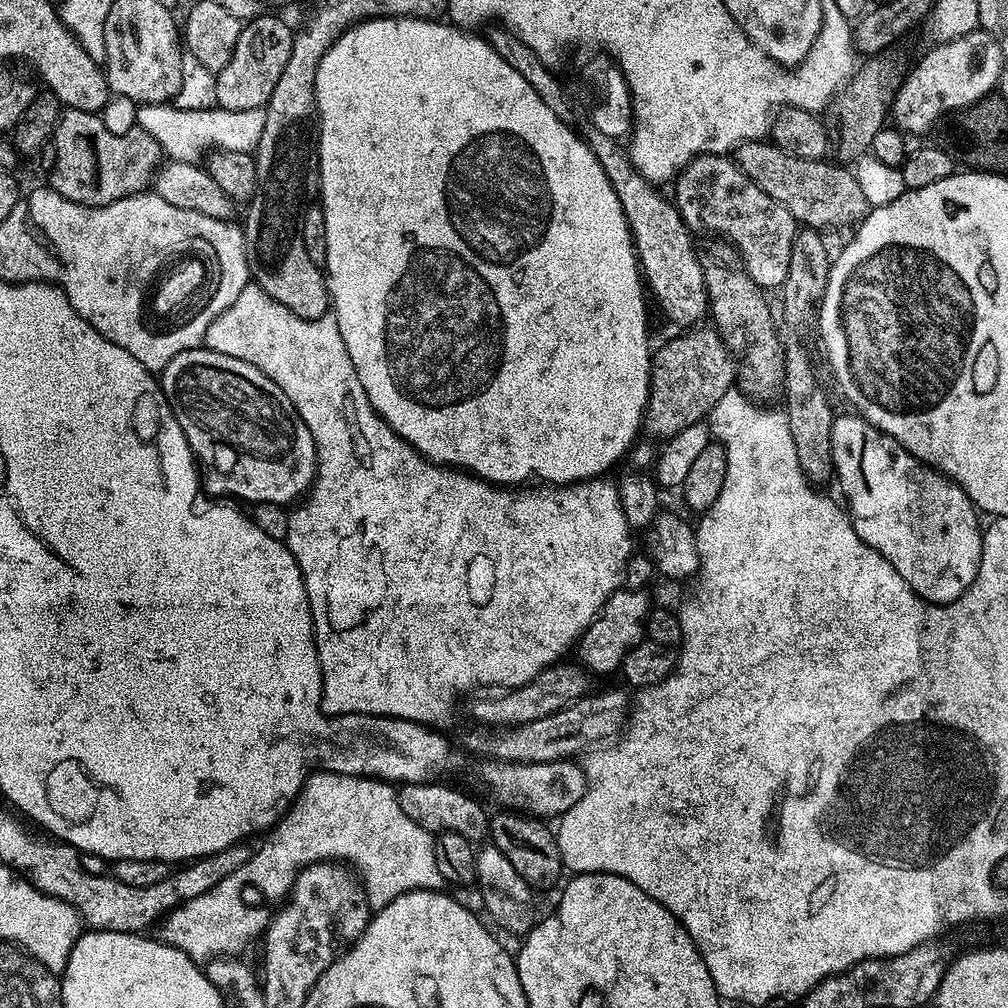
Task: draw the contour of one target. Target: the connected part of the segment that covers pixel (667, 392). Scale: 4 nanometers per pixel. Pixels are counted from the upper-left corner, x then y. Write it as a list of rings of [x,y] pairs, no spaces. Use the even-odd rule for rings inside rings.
[[[696,326],[691,330],[684,330],[681,336],[676,336],[673,340],[668,340],[659,349],[658,347],[652,354],[652,377],[650,378],[650,386],[648,387],[648,404],[644,408],[644,423],[645,429],[649,428],[656,436],[662,436],[661,438],[669,438],[674,435],[678,435],[679,432],[686,430],[687,427],[694,426],[701,423],[707,417],[708,412],[714,406],[714,402],[718,402],[718,398],[722,398],[722,394],[726,394],[726,390],[730,390],[737,383],[736,381],[736,364],[738,368],[738,360],[732,357],[733,349],[729,347],[723,336],[716,331],[715,327],[708,326]]]

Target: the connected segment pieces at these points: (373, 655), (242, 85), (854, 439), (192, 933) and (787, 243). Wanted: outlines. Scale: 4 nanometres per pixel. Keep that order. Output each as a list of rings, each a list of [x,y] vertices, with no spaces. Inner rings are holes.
[[[250,282],[245,288],[240,289],[238,298],[234,298],[234,302],[230,302],[230,306],[226,310],[222,310],[222,314],[218,314],[218,318],[214,318],[214,322],[210,322],[210,326],[204,335],[203,347],[208,348],[212,352],[217,352],[218,354],[226,354],[230,358],[238,358],[238,362],[246,362],[250,366],[254,366],[258,370],[268,373],[268,377],[274,380],[278,387],[284,389],[286,398],[290,398],[294,410],[300,412],[302,422],[306,422],[306,426],[314,438],[314,446],[316,447],[316,479],[313,480],[306,499],[299,505],[301,508],[298,509],[297,512],[295,512],[295,510],[289,511],[288,538],[286,543],[290,550],[290,554],[294,554],[294,558],[298,562],[300,573],[302,574],[304,585],[306,586],[308,605],[312,611],[312,630],[316,634],[318,662],[320,663],[320,669],[322,670],[322,698],[320,699],[320,709],[322,709],[329,718],[335,718],[342,714],[350,714],[351,712],[361,712],[362,714],[370,714],[371,716],[401,716],[404,720],[419,720],[425,725],[440,724],[444,720],[444,715],[452,708],[452,699],[456,696],[456,688],[468,688],[471,684],[497,684],[495,687],[500,690],[517,688],[518,686],[522,686],[526,682],[533,680],[544,668],[555,665],[557,661],[563,657],[560,655],[562,655],[568,647],[569,651],[569,649],[577,643],[578,638],[583,636],[587,628],[591,626],[592,621],[599,616],[601,606],[605,604],[615,592],[619,592],[625,587],[624,575],[626,574],[626,566],[628,565],[628,559],[634,554],[634,548],[632,548],[633,533],[630,531],[628,523],[626,522],[626,514],[622,514],[620,490],[615,483],[611,484],[611,482],[608,481],[608,478],[597,478],[595,480],[582,480],[578,484],[570,484],[567,486],[528,486],[523,490],[513,490],[508,486],[487,484],[484,480],[478,480],[474,476],[455,468],[445,468],[439,464],[432,463],[432,461],[426,459],[425,456],[421,456],[420,453],[412,449],[410,445],[406,443],[406,441],[404,441],[404,439],[401,438],[374,409],[372,409],[372,403],[366,398],[366,390],[362,390],[362,382],[358,382],[358,374],[354,370],[354,362],[350,362],[350,354],[346,354],[346,342],[342,342],[342,334],[336,325],[335,316],[329,314],[322,318],[318,318],[317,320],[303,320],[302,318],[298,318],[298,314],[286,310],[286,306],[282,306],[282,302],[274,302],[274,298],[270,298],[270,294],[266,294],[266,290],[259,288],[255,282]]]
[[[261,14],[247,21],[240,29],[238,46],[234,46],[230,62],[215,73],[217,105],[230,111],[264,108],[270,94],[274,94],[274,86],[278,86],[278,78],[282,78],[282,70],[286,70],[293,35],[276,14]]]
[[[859,414],[851,415],[852,416],[837,415],[835,419],[833,419],[832,466],[835,479],[840,479],[840,488],[844,491],[845,498],[848,499],[846,508],[852,517],[852,525],[858,534],[858,538],[862,538],[862,542],[866,542],[875,552],[882,554],[882,558],[886,558],[886,562],[890,562],[890,566],[894,566],[894,570],[898,570],[898,574],[902,574],[902,578],[906,578],[906,582],[922,599],[929,600],[932,604],[948,604],[951,600],[957,600],[974,582],[974,578],[978,574],[978,566],[980,565],[980,555],[982,554],[982,523],[980,524],[979,518],[981,519],[981,517],[978,515],[976,505],[973,504],[972,499],[970,499],[953,480],[949,480],[943,472],[938,472],[929,464],[924,464],[916,456],[911,456],[895,438],[887,436],[882,430],[878,430],[868,420],[865,420],[863,416]]]
[[[235,875],[230,878],[222,878],[222,882],[218,882],[218,886],[214,886],[214,890],[210,890],[202,897],[204,908],[196,908],[200,906],[173,908],[167,919],[163,921],[164,929],[158,932],[159,939],[163,940],[165,944],[172,945],[173,948],[182,949],[191,960],[197,962],[207,962],[214,956],[240,954],[240,951],[251,942],[252,932],[255,932],[258,938],[263,937],[270,919],[270,912],[267,912],[266,909],[248,908],[247,902],[244,901],[244,892],[248,887],[247,882],[240,880]]]
[[[724,154],[693,156],[680,169],[674,180],[675,184],[674,203],[684,223],[687,224],[689,232],[693,234],[709,232],[712,235],[709,237],[719,238],[731,244],[736,253],[740,255],[746,274],[758,287],[771,290],[771,288],[779,289],[784,285],[786,270],[790,270],[790,246],[794,246],[798,225],[796,219],[790,214],[790,210],[782,206],[782,202],[770,198],[766,190],[758,187],[736,163]]]

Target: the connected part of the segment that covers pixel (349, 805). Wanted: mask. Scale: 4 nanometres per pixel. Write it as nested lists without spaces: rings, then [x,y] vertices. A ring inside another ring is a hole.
[[[327,770],[313,771],[292,807],[280,817],[266,839],[268,841],[252,853],[256,864],[260,864],[260,860],[268,860],[268,864],[272,864],[272,860],[284,860],[284,864],[300,864],[300,860],[309,860],[311,864],[340,861],[352,865],[355,860],[368,860],[368,876],[376,876],[376,910],[387,908],[403,892],[427,889],[438,880],[433,833],[400,809],[400,797],[391,783],[367,776],[346,777]]]

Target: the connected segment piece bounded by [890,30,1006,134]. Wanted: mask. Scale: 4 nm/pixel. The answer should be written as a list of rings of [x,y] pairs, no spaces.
[[[977,30],[966,34],[962,38],[945,40],[937,43],[916,65],[908,77],[903,77],[902,83],[896,89],[896,98],[892,101],[890,109],[891,119],[900,132],[919,132],[928,134],[932,127],[939,125],[949,114],[958,112],[962,108],[969,108],[983,96],[989,95],[999,85],[1000,71],[1006,63],[1002,58],[1002,50],[998,42],[989,32]]]

